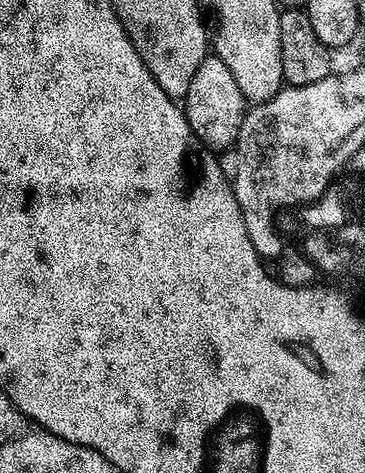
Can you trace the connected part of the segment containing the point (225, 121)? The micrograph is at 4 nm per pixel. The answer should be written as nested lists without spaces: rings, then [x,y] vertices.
[[[215,54],[208,55],[202,66],[198,66],[190,82],[190,90],[183,98],[182,107],[184,117],[190,122],[190,130],[194,130],[205,148],[223,150],[235,145],[238,130],[242,130],[246,101],[242,90],[238,90],[238,82],[234,82],[234,74],[230,74],[226,62],[222,62]]]

